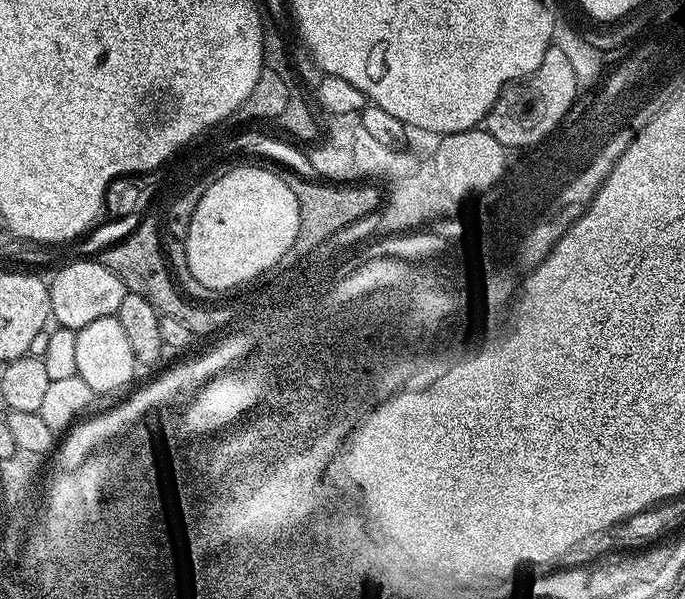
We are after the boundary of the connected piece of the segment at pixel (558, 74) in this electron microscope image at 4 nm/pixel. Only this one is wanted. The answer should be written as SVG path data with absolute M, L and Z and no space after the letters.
M549 50L547 59L538 62L538 70L534 70L523 80L517 80L515 84L508 84L500 91L500 97L487 114L486 131L498 138L505 150L514 150L517 144L538 140L560 119L560 114L572 99L572 92L572 71L568 60L562 52Z

